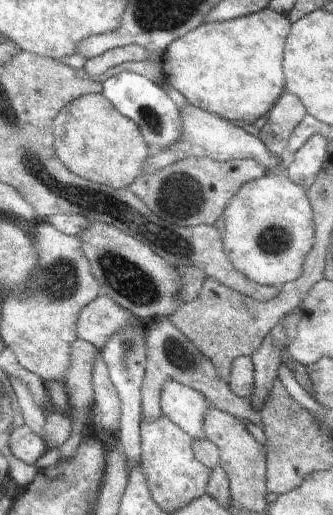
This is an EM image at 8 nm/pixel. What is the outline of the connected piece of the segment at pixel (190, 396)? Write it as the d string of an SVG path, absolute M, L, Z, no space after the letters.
M170 380L162 388L160 404L164 416L180 426L188 436L196 440L206 440L204 418L210 404L203 394Z

